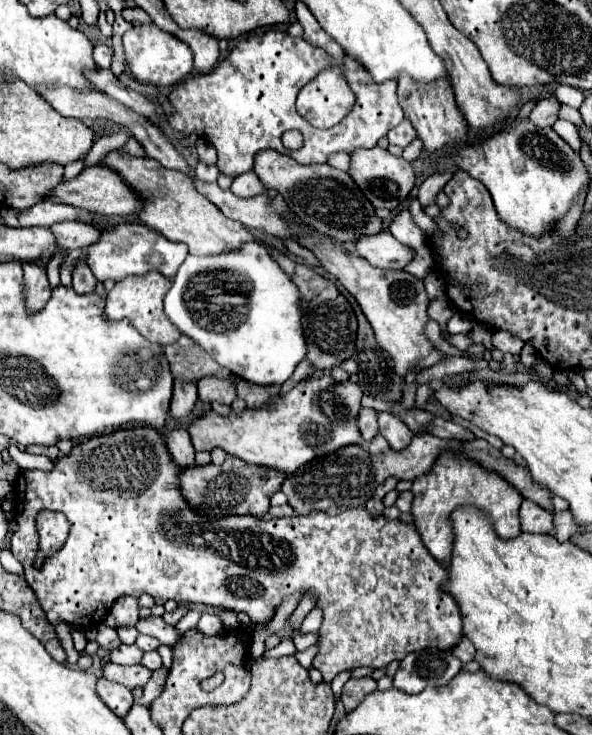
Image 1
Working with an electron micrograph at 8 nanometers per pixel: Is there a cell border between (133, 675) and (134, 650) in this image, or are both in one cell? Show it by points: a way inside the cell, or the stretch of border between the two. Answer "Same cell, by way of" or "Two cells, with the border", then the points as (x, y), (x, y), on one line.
Two cells, with the border (108, 660), (114, 662), (115, 664), (120, 664), (123, 666), (137, 665), (141, 663)

